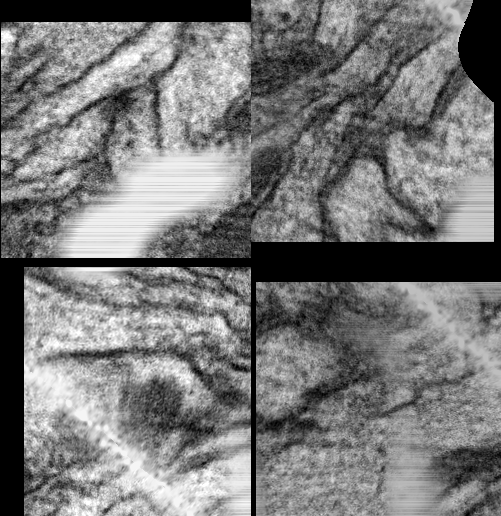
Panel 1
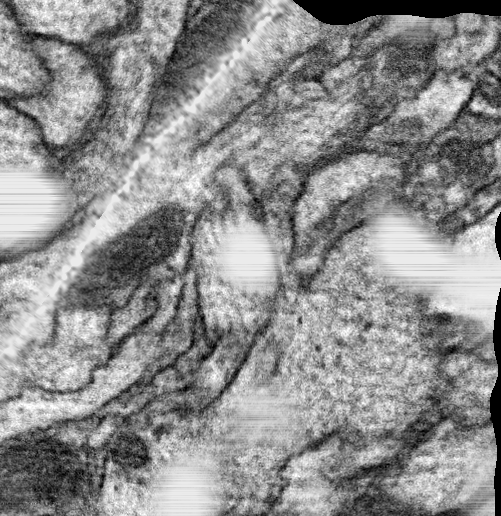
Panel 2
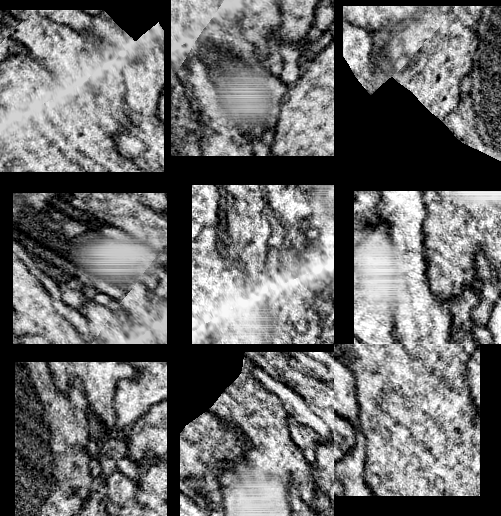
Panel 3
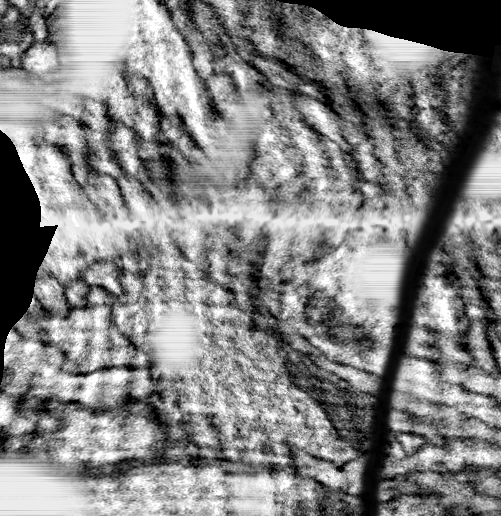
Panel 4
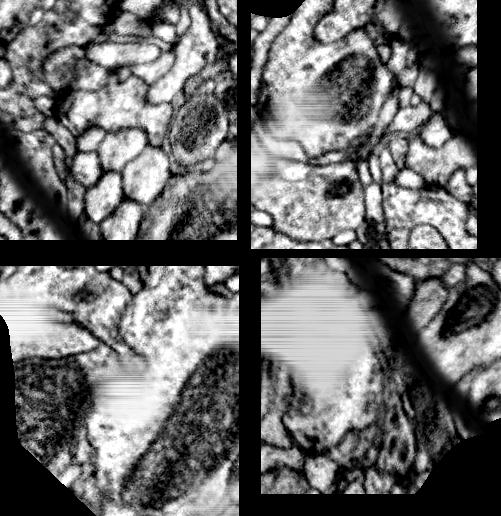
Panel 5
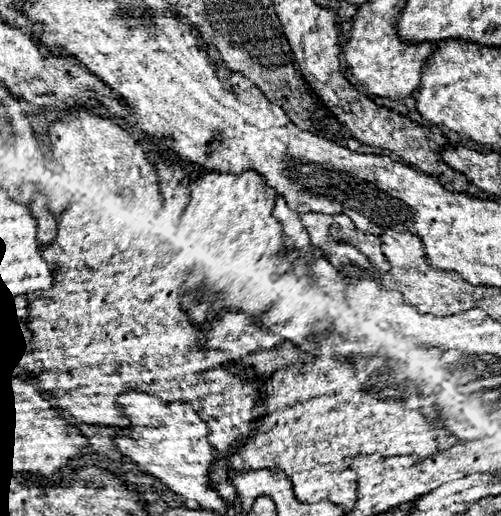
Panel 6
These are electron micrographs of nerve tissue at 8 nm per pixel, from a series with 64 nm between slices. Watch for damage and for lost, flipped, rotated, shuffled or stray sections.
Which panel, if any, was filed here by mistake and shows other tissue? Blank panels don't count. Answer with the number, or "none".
5

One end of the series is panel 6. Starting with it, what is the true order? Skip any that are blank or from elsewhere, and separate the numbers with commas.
6, 2, 3, 1, 4

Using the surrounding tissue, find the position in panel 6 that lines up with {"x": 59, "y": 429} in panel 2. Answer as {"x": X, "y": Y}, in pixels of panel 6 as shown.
{"x": 449, "y": 356}

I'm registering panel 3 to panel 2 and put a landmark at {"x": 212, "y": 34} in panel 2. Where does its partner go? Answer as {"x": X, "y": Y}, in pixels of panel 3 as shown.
{"x": 492, "y": 86}

